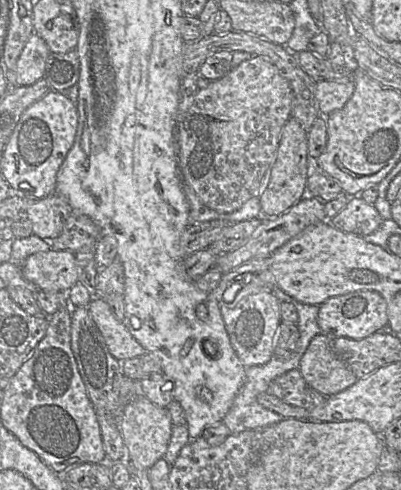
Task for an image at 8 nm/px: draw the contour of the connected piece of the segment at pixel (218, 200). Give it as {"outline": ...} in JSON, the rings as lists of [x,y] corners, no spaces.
{"outline":[[[261,56],[242,61],[222,78],[199,89],[192,104],[185,111],[178,109],[175,118],[176,158],[182,182],[189,184],[202,203],[220,216],[237,211],[253,197],[258,198],[275,163],[282,128],[292,117],[293,99],[289,81]]]}

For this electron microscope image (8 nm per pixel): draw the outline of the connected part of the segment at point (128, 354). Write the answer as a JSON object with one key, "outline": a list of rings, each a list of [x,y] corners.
{"outline":[[[101,297],[91,299],[87,308],[101,332],[109,352],[117,359],[124,360],[145,355],[143,346],[131,335],[124,323],[111,312]]]}

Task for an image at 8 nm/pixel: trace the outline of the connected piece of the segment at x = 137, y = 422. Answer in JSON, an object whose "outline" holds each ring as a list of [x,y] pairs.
{"outline":[[[138,396],[126,404],[120,415],[116,415],[117,425],[124,440],[128,458],[139,468],[148,470],[159,459],[164,458],[172,432],[171,417],[165,407],[159,407],[145,396]]]}

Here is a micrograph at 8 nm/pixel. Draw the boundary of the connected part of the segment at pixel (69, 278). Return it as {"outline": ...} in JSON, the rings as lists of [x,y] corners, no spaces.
{"outline":[[[49,250],[30,255],[20,266],[23,276],[42,291],[68,290],[79,281],[75,253]]]}

